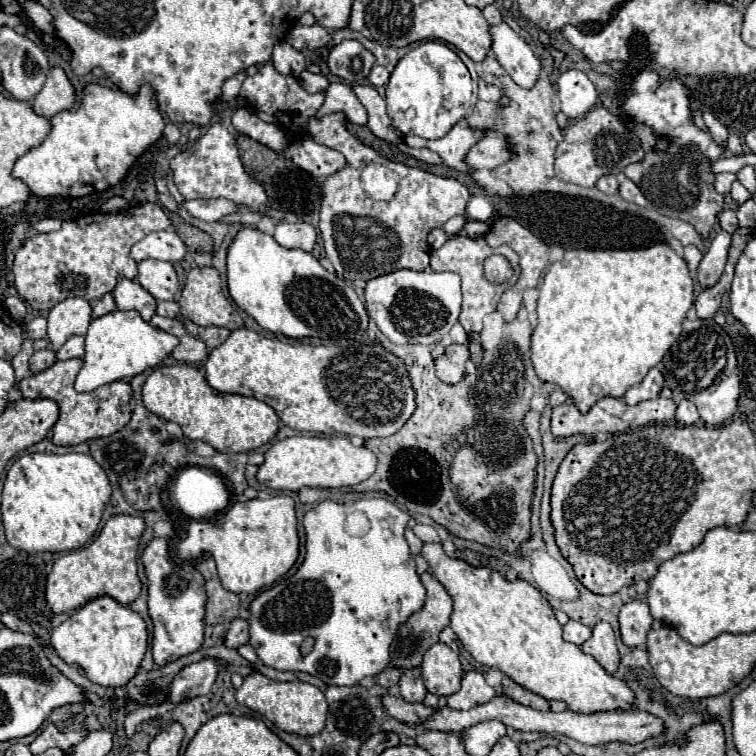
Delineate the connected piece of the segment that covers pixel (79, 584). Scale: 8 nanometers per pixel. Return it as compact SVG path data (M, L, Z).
M118 514L104 524L102 532L92 544L58 556L46 580L46 600L50 610L54 614L72 612L100 596L110 596L124 606L134 602L142 588L138 578L138 566L136 566L136 554L138 554L138 542L142 530L144 530L142 518Z

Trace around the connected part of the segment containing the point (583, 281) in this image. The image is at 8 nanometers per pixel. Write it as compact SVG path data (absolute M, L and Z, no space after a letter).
M654 244L644 250L584 250L584 248L566 250L562 260L550 264L550 268L542 280L542 286L540 286L540 298L538 298L538 306L536 306L538 320L536 320L536 328L532 332L534 370L540 380L556 384L560 390L564 390L572 398L572 402L576 404L576 408L580 412L588 412L588 408L592 408L592 404L596 404L596 400L600 400L604 396L622 398L630 386L640 384L640 380L644 380L648 370L654 368L664 358L664 354L670 350L670 346L678 340L678 336L682 332L682 322L692 304L694 304L694 280L688 272L684 258L680 258L668 244Z

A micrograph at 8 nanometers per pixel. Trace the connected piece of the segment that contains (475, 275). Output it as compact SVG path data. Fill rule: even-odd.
M454 236L444 242L442 248L434 250L430 254L430 268L432 270L450 270L456 272L462 278L462 312L460 312L460 324L466 332L482 332L482 318L496 310L496 304L500 300L500 294L506 290L506 284L492 284L484 278L484 260L492 254L502 254L512 270L514 276L520 274L518 268L518 256L510 246L498 246L490 248L484 238L468 238L468 236Z

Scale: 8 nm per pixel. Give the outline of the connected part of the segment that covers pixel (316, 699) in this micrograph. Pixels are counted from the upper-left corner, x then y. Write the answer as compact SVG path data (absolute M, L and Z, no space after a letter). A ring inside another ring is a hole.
M252 672L244 678L244 684L236 690L236 700L242 706L248 706L254 712L260 712L266 720L278 726L284 732L300 734L300 736L314 736L324 728L328 704L324 692L306 682L276 682L266 678L260 672Z

